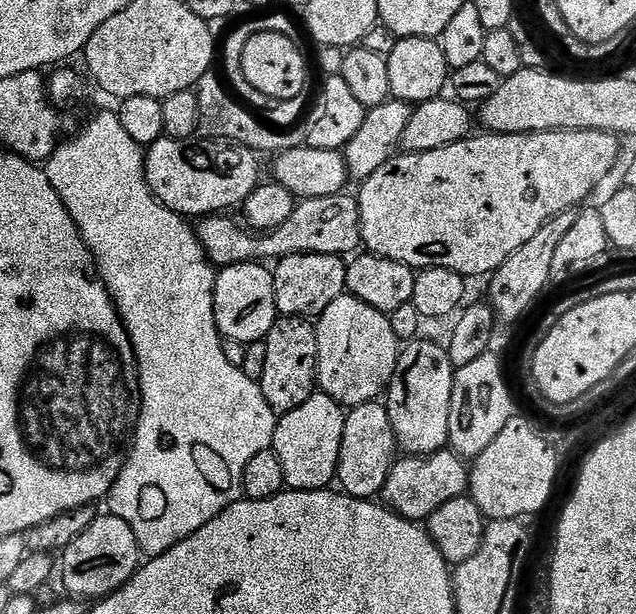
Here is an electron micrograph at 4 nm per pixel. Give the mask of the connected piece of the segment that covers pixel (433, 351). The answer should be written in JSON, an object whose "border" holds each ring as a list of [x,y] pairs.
{"border":[[[415,340],[398,355],[396,372],[384,395],[384,405],[392,420],[392,432],[399,449],[408,456],[431,456],[450,441],[450,413],[455,366],[445,345]]]}

